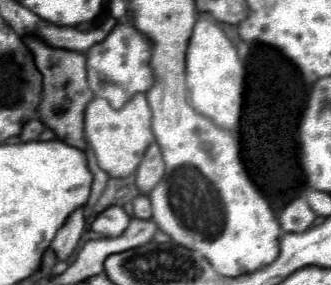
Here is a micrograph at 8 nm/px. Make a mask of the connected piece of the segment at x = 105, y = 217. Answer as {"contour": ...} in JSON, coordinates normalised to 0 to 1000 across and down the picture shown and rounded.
{"contour":[[[329,723],[275,786],[275,807],[311,828],[360,828],[390,786],[390,758],[366,723]]]}

